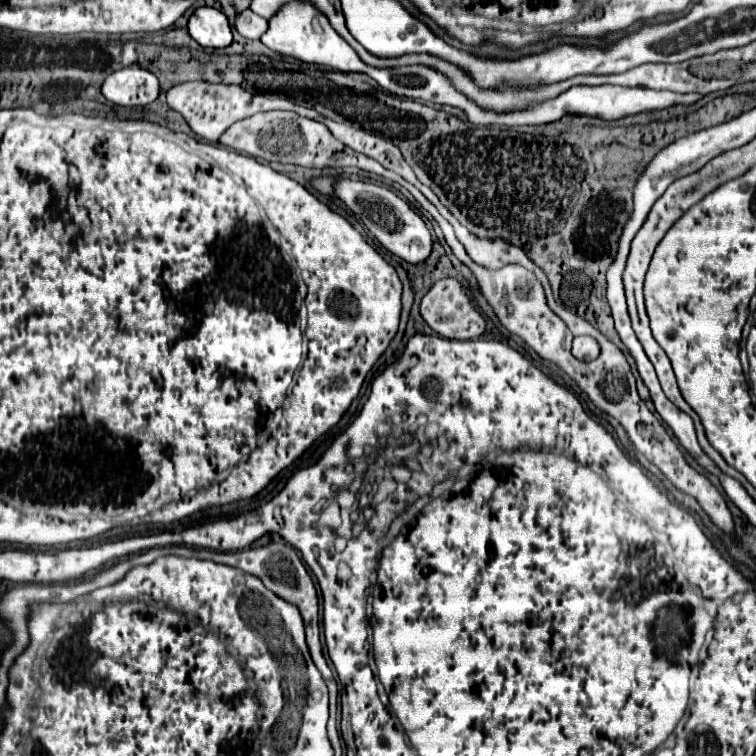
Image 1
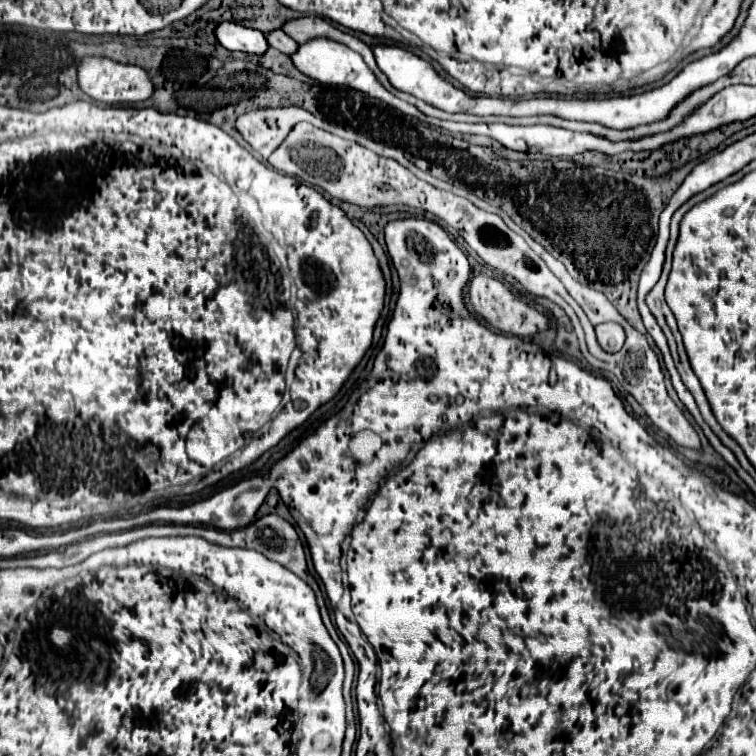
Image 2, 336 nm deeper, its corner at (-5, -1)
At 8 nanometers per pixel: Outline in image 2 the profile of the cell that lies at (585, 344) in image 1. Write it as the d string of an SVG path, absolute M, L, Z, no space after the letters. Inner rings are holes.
M617 323L595 325L595 335L597 335L601 349L607 353L617 353L625 341L625 333L623 333L621 325L617 325Z

